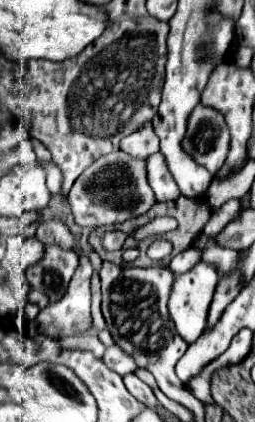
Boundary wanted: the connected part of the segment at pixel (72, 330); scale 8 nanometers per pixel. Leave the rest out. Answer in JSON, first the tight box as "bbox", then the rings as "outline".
{"bbox":[35,257,93,337],"outline":[[[81,257],[81,263],[67,287],[67,293],[59,301],[43,307],[35,319],[43,335],[47,337],[79,335],[93,327],[89,311],[91,273],[93,273],[91,261],[87,257]]]}

